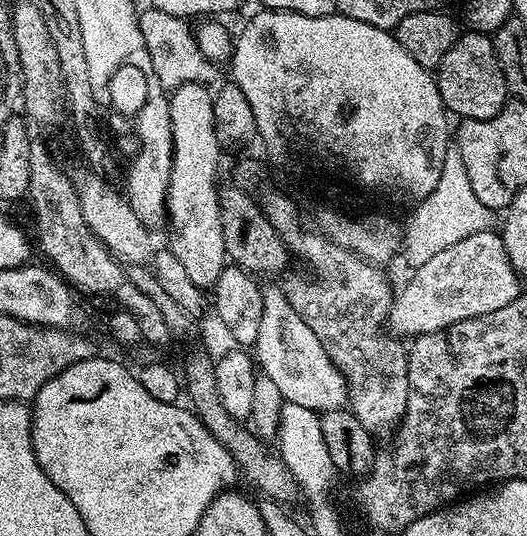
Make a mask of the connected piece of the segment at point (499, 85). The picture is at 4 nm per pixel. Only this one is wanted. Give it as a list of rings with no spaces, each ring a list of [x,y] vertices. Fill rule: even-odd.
[[[466,30],[443,53],[443,61],[435,68],[439,97],[446,112],[461,119],[490,119],[495,117],[507,102],[503,69],[497,60],[492,38],[480,31]]]

